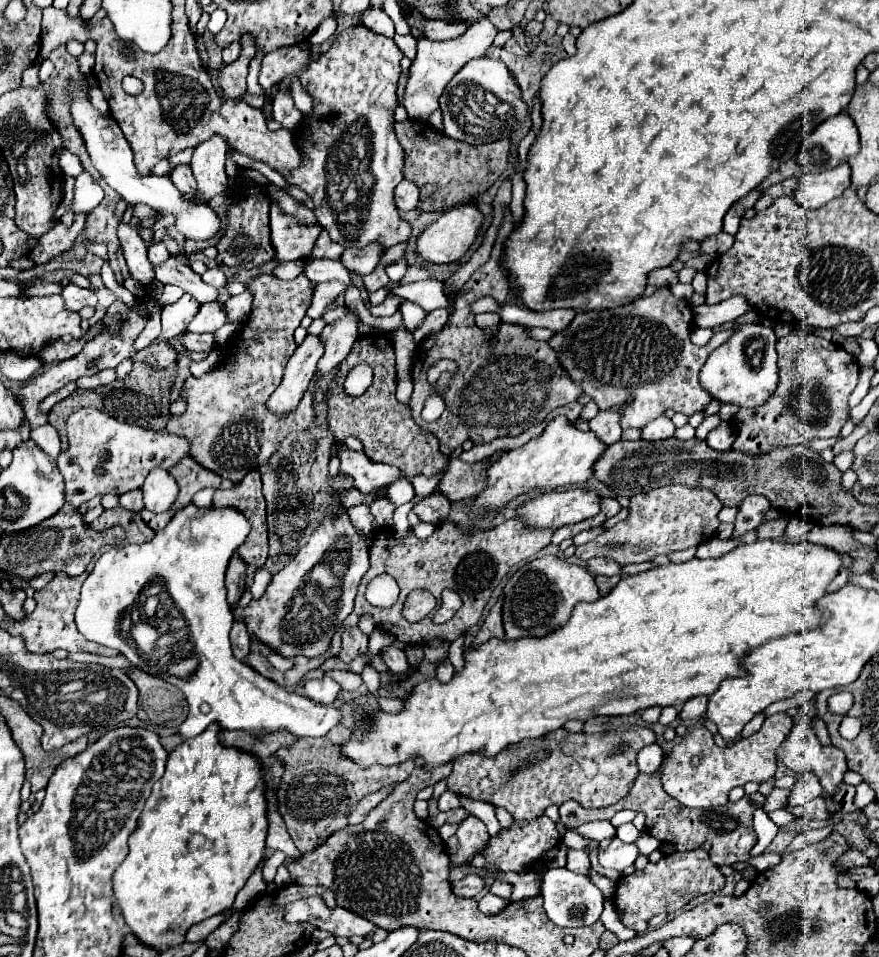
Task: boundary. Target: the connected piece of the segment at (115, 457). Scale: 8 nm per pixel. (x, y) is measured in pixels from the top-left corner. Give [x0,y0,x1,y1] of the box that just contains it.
[56,408,190,508]

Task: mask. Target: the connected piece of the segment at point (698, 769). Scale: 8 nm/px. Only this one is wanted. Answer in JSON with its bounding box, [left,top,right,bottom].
[662,714,792,808]

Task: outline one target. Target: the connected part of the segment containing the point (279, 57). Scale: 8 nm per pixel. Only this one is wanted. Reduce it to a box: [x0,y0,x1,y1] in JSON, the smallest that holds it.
[260,46,310,90]

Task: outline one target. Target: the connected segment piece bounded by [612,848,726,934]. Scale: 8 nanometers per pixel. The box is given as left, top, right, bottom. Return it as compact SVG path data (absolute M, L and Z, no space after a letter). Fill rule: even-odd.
M696 848L690 852L674 852L670 856L662 856L656 864L648 864L644 870L636 870L630 876L622 876L616 882L616 894L612 900L622 924L642 934L646 932L650 918L654 918L656 914L678 912L688 904L688 900L700 894L720 892L724 884L726 876L720 872L718 866L714 866L708 852Z

